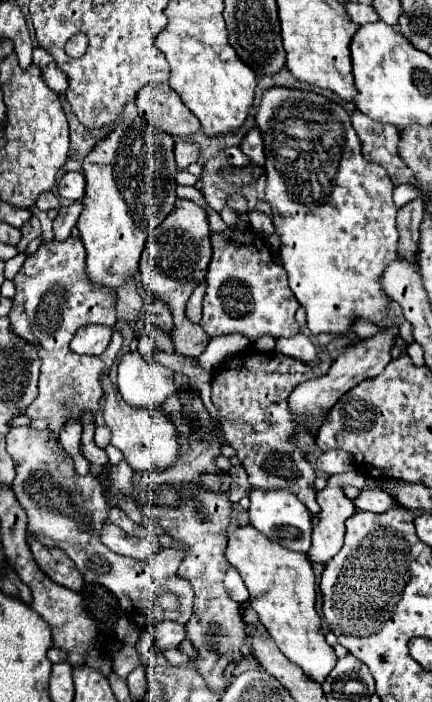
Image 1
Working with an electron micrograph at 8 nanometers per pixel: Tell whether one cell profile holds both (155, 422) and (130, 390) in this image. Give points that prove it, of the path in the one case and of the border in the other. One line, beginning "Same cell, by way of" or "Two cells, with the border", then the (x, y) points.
Two cells, with the border (116, 386), (116, 388), (119, 390), (120, 396), (123, 397), (123, 399), (129, 405), (140, 407), (143, 409), (159, 408)

